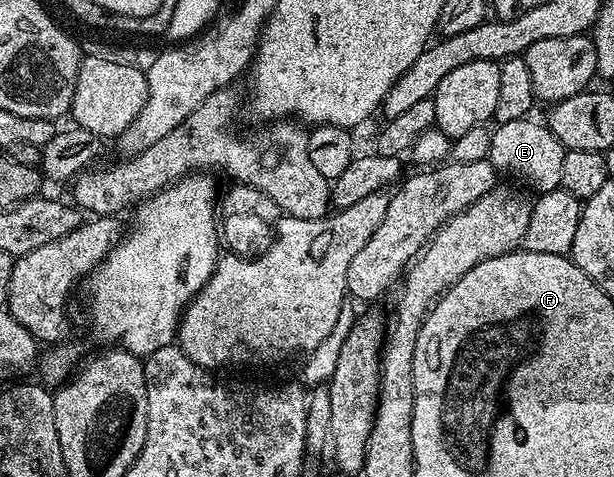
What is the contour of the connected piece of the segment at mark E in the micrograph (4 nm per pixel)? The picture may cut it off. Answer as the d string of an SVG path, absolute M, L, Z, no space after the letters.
M523 119L498 125L490 137L488 160L499 174L507 173L508 176L515 177L520 184L535 189L535 194L551 193L562 184L567 150L558 142L556 135L550 133L545 124L538 122L537 125L530 120Z

